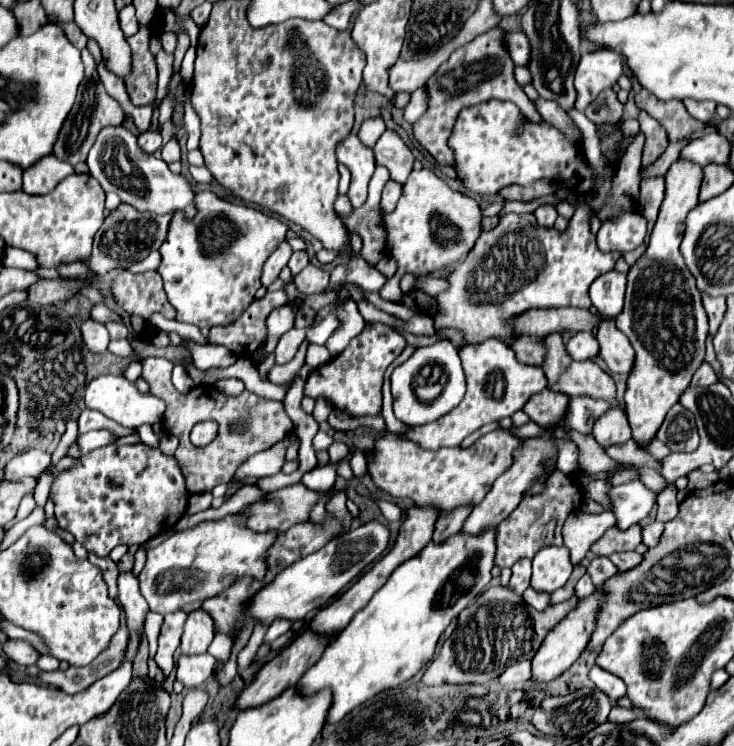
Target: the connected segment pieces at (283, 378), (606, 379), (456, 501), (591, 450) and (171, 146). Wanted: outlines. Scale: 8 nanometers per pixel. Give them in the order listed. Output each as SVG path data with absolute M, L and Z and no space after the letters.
M307 340L303 341L299 347L299 351L297 351L297 355L293 357L293 361L289 361L289 363L285 363L285 365L275 365L275 367L271 367L271 369L267 371L267 381L271 381L271 383L287 383L287 381L291 381L291 377L293 377L293 375L299 371L299 367L305 363L308 345Z
M579 361L579 363L569 365L557 377L551 391L567 393L569 397L581 395L581 393L589 393L591 397L607 397L607 401L611 401L611 405L619 407L615 383L613 383L611 375L607 375L603 369L599 369L591 361Z
M495 429L483 435L469 449L443 447L437 451L429 451L409 441L407 437L383 433L375 439L369 477L383 493L391 497L407 497L417 505L433 505L445 513L447 509L453 509L453 505L477 505L491 489L495 477L505 473L507 465L511 465L511 453L515 445L519 445L519 441L521 439L513 437L509 431Z
M569 433L575 445L579 447L579 467L589 473L615 473L619 465L599 449L597 441L593 437L583 437L581 433Z
M171 139L167 145L163 145L161 157L167 164L181 160L181 149L177 139Z

